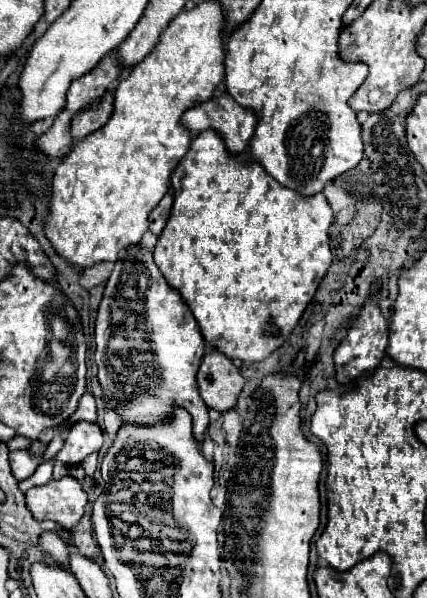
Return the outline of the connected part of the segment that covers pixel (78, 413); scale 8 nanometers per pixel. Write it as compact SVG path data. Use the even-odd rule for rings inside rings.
M87 390L81 400L79 400L79 406L75 410L75 414L71 414L69 418L69 424L77 422L77 420L97 420L97 408L95 408L95 396L91 390Z

